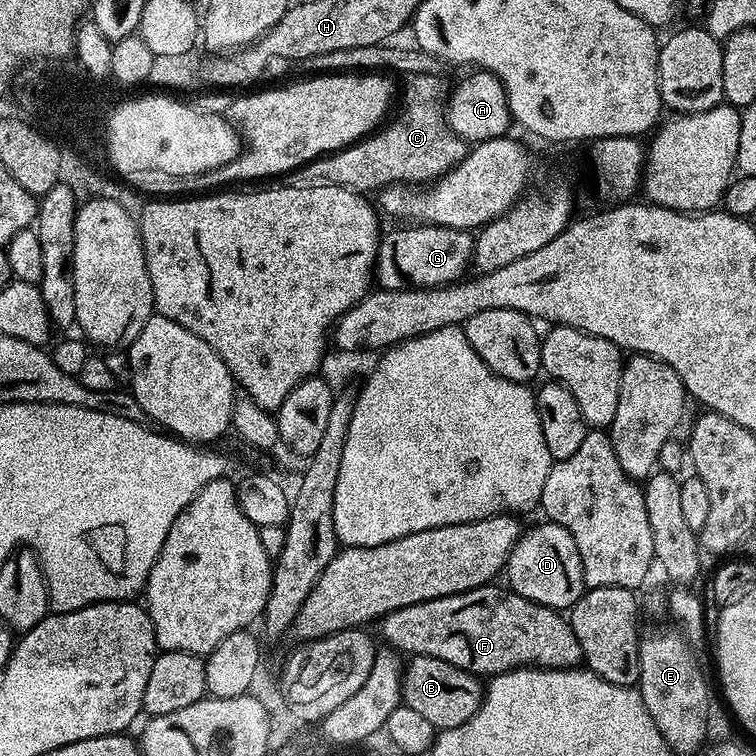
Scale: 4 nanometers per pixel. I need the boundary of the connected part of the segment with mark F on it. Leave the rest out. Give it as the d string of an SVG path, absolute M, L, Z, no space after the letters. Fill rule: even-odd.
M495 583L483 584L474 590L394 610L379 621L383 643L401 654L442 658L442 662L450 662L450 666L458 666L477 678L498 676L511 668L575 668L583 661L582 646L578 646L578 638L574 638L571 623L565 617L563 620L557 609L530 602L511 590L499 592L496 587Z

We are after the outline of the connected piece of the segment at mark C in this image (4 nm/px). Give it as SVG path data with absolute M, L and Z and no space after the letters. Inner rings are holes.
M410 73L405 75L402 80L404 81L404 88L402 84L402 91L398 96L398 108L401 108L401 112L398 113L399 111L397 111L395 113L395 116L397 115L396 120L394 116L394 118L389 119L383 127L373 132L372 135L365 136L363 140L356 141L356 143L350 145L350 147L342 149L341 152L333 152L327 156L320 157L318 160L311 160L308 164L303 164L303 166L298 169L298 177L300 176L300 180L298 180L299 187L313 188L319 184L341 184L343 188L350 188L353 192L372 194L379 189L387 188L390 184L411 184L413 186L420 186L425 182L439 180L441 176L448 173L458 162L462 162L462 158L467 154L469 149L469 145L461 140L460 137L454 135L452 129L448 127L446 119L446 84L444 88L444 78L443 75L434 73Z

